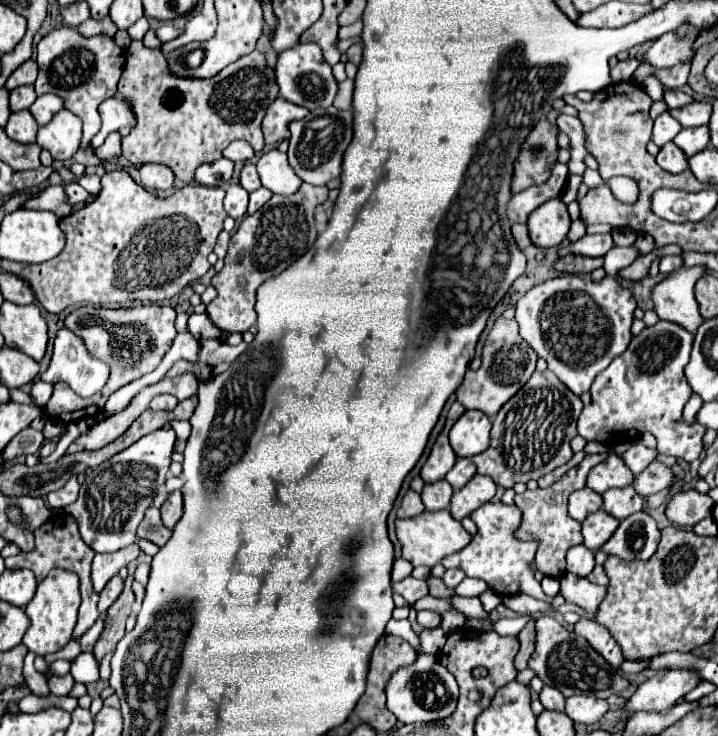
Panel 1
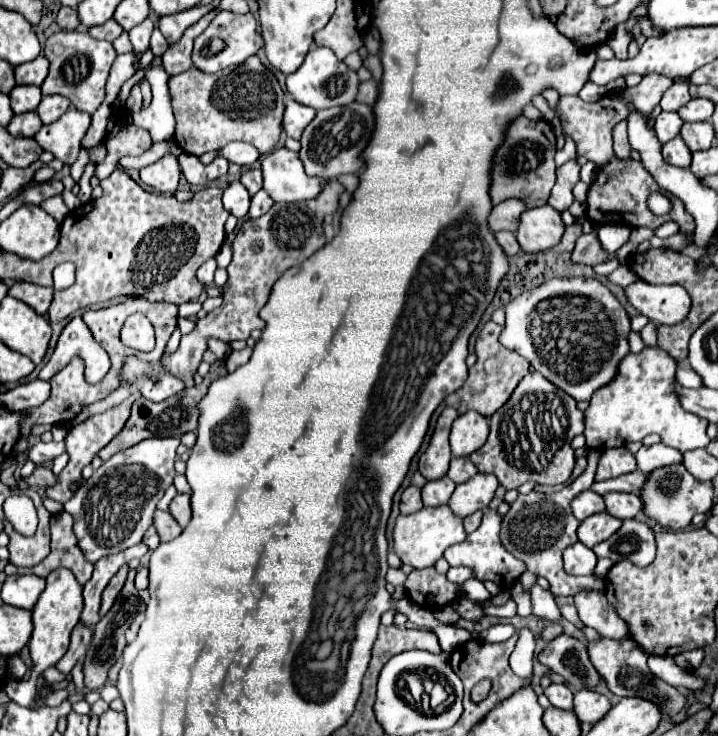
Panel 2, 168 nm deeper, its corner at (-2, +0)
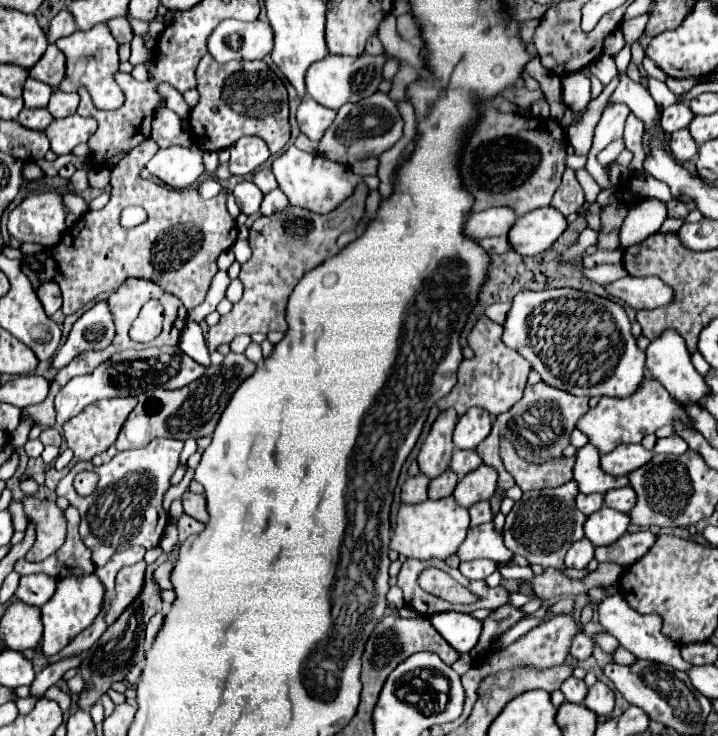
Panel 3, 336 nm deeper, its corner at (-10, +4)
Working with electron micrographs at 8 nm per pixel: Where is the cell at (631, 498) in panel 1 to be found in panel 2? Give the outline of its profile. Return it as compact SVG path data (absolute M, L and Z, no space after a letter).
M606 493L606 511L618 519L632 519L642 509L640 495L634 493Z

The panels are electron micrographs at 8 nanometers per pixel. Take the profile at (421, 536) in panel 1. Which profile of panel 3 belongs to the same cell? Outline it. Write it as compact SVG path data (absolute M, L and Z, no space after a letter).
M454 497L448 499L438 499L438 501L430 501L426 499L424 503L416 503L416 505L400 505L398 511L398 521L396 521L396 529L394 535L390 539L390 549L398 551L404 557L414 557L414 559L446 559L450 555L454 555L460 547L460 543L466 539L468 533L468 523L470 523L470 515L468 509L460 507Z

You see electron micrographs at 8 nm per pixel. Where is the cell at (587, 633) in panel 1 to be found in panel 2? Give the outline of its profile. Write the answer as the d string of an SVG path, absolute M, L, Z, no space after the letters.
M604 637L600 641L588 641L588 655L590 655L590 661L594 663L594 667L598 669L598 673L602 675L602 679L606 681L608 689L614 695L650 699L650 701L658 703L666 715L674 715L686 707L684 695L680 695L672 685L656 679L650 673L648 665L646 665L648 655L640 647L636 647L634 641L630 641L630 639L614 641L614 639L604 639Z

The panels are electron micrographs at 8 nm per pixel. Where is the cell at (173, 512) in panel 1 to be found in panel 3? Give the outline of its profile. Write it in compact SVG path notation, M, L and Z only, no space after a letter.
M186 491L182 495L182 503L184 503L186 515L190 515L202 523L208 523L208 511L206 511L206 497L204 495L196 495L196 493Z

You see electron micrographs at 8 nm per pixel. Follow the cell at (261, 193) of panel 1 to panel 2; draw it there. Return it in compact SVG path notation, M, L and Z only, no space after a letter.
M260 189L254 197L252 197L252 205L250 205L250 217L260 217L260 215L264 215L270 207L274 205L274 201L270 199L270 195L264 191L264 189Z

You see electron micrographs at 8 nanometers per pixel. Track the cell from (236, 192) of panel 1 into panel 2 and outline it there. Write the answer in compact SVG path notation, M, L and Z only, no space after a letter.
M240 181L230 183L228 189L224 191L224 209L230 211L234 217L242 219L248 215L248 207L250 207L250 195L244 189L244 185Z

